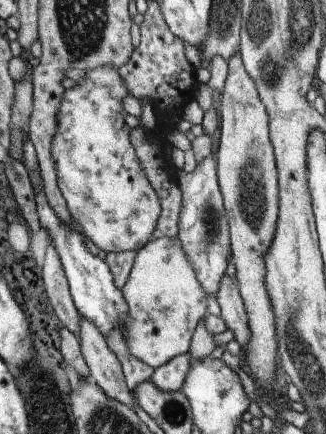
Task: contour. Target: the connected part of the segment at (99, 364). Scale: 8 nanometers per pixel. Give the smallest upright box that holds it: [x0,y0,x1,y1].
[78,317,135,411]

